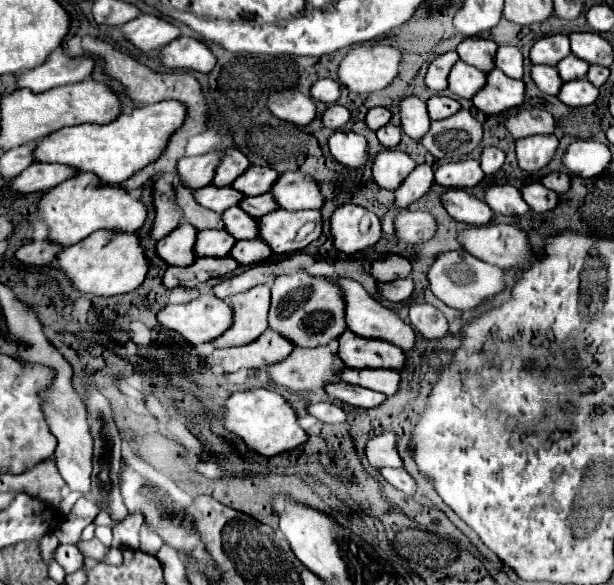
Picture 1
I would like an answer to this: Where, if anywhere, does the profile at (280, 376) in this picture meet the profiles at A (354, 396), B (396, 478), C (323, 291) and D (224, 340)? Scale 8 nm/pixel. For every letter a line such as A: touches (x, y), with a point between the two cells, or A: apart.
A: touches (331, 383)
B: apart
C: touches (314, 346)
D: apart

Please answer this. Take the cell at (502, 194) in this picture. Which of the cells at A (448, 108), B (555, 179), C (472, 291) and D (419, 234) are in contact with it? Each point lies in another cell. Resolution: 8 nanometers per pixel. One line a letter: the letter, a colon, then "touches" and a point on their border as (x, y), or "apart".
A: apart
B: apart
C: apart
D: apart

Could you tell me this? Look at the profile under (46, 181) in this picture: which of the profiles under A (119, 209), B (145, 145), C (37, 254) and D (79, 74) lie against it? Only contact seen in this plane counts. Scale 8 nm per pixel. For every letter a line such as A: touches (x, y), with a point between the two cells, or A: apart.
A: touches (61, 183)
B: touches (59, 163)
C: apart
D: apart

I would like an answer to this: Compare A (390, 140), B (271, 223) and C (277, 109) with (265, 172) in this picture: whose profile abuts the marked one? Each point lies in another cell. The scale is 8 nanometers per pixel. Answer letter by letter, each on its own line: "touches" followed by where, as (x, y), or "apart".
A: apart
B: apart
C: apart

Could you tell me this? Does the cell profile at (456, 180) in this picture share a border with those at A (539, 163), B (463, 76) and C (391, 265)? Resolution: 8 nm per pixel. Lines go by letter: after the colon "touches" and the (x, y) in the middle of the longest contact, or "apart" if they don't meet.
A: apart
B: apart
C: apart

